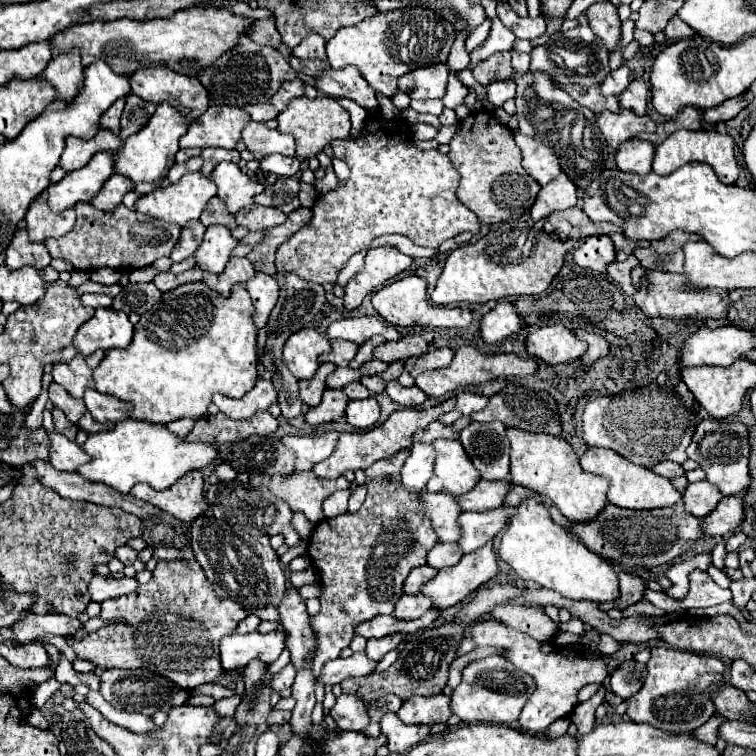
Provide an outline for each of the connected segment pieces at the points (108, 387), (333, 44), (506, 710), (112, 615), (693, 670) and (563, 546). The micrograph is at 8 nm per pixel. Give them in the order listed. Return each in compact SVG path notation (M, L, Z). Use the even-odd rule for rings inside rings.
M204 282L182 284L182 286L178 286L178 288L170 290L170 292L164 292L162 298L158 300L158 304L150 312L146 312L146 314L140 316L140 322L134 326L134 338L132 338L132 342L130 342L128 348L106 352L104 360L96 368L96 376L94 376L96 390L104 392L104 394L110 394L110 396L114 396L118 400L134 404L132 418L136 418L136 420L148 420L152 424L168 424L168 422L174 422L178 418L202 418L206 414L206 408L212 402L212 394L220 392L220 394L224 394L228 398L242 398L248 390L254 388L254 384L258 380L258 350L256 350L258 334L256 332L258 332L258 328L254 324L254 304L252 304L252 300L248 296L248 290L242 284L234 286L234 290L232 290L232 294L228 298L220 296L218 292L214 292L212 288L208 288ZM160 344L188 344L188 348L160 348Z
M400 8L392 12L380 12L356 26L340 28L336 36L326 42L326 56L332 68L344 68L346 64L356 66L376 92L392 98L398 78L404 72L446 62L454 38L454 24L436 12L428 8Z
M488 656L476 662L470 662L464 668L462 682L460 686L452 692L452 712L464 722L464 724L474 724L474 722L496 722L496 724L510 724L518 720L526 700L534 692L534 680L508 664L502 656Z
M196 560L158 562L148 584L140 584L132 594L102 602L100 618L108 624L76 640L68 636L76 658L92 662L100 670L146 668L158 672L182 690L192 690L206 682L216 682L222 674L220 652L216 652L220 636L232 634L236 624L246 616L240 604L228 598L216 598L206 574ZM124 618L126 624L114 622Z
M670 646L652 648L652 658L646 664L648 678L640 692L626 700L626 714L634 722L646 722L664 732L680 734L702 726L716 710L710 700L710 686L722 682L724 664L718 658L676 650Z
M524 500L514 508L498 554L522 580L532 580L544 588L556 590L564 598L614 602L618 596L618 576L612 572L612 566L574 540L562 526L554 524L548 510L534 500Z

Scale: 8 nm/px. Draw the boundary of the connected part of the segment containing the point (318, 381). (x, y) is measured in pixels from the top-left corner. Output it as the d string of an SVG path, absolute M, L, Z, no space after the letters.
M322 364L312 380L300 382L300 398L306 406L318 406L322 400L322 392L326 390L326 376L336 370L334 364Z

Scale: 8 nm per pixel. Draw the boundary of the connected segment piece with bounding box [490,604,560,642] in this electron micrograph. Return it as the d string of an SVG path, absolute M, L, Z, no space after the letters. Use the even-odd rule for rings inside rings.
M498 604L496 608L492 608L490 616L500 622L506 624L514 630L520 630L540 642L546 642L548 638L554 638L558 634L558 626L544 614L542 608L534 608L534 606L518 606L518 604Z

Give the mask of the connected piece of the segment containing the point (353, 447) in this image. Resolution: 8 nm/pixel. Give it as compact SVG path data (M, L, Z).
M448 398L444 400L442 404L438 406L432 406L432 408L426 408L426 410L416 410L416 408L404 408L404 410L398 410L398 412L392 412L390 418L380 424L380 426L374 426L372 430L366 430L366 432L348 432L348 434L340 434L338 438L338 444L336 444L336 450L324 460L324 462L318 462L312 472L316 474L316 478L320 480L326 480L326 478L338 478L344 474L344 470L366 470L370 464L374 464L376 460L382 460L382 458L388 458L392 456L394 452L402 450L402 448L410 448L412 446L412 434L426 428L432 420L436 420L440 414L448 412L454 408L454 402L456 398Z

